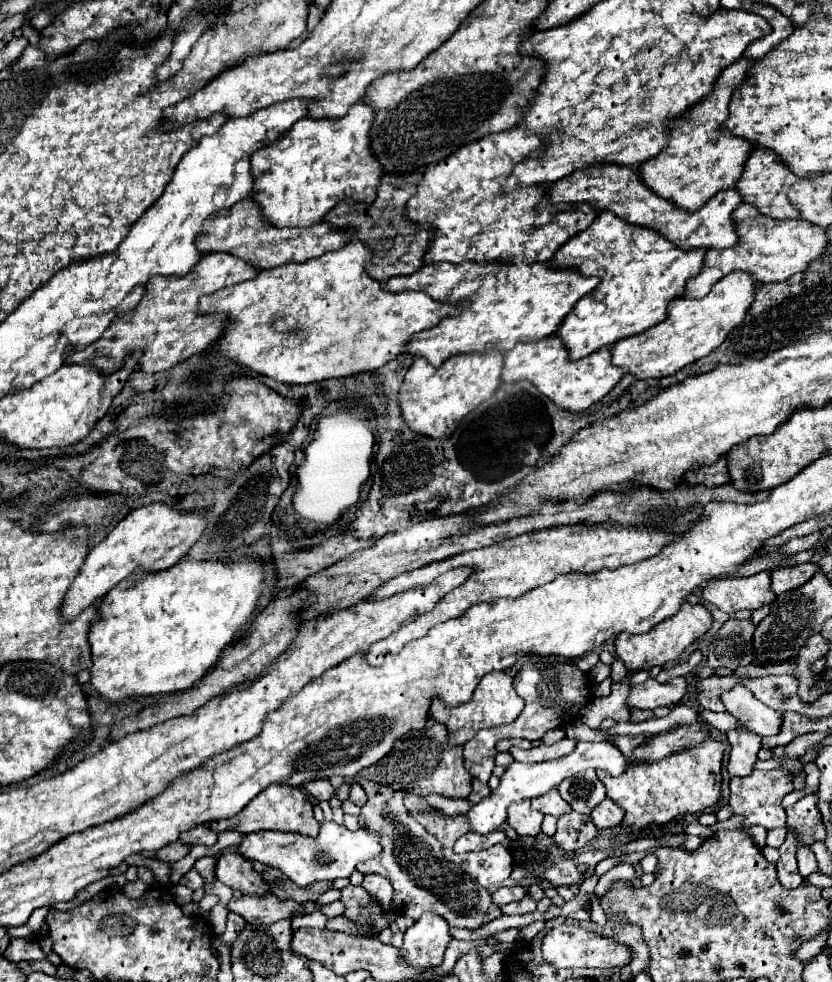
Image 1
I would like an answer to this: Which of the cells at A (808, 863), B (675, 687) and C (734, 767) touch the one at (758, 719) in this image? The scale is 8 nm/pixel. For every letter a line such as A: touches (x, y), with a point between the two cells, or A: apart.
A: apart
B: apart
C: touches (755, 732)

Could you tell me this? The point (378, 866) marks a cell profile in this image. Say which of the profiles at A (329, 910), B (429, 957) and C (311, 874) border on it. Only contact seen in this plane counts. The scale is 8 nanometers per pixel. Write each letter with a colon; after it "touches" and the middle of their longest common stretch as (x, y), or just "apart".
A: apart
B: touches (434, 914)
C: touches (379, 841)

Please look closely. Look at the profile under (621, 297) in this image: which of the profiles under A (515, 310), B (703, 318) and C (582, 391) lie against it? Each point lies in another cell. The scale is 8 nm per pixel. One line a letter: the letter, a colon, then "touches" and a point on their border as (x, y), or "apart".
A: touches (583, 296)
B: touches (650, 327)
C: touches (568, 349)

